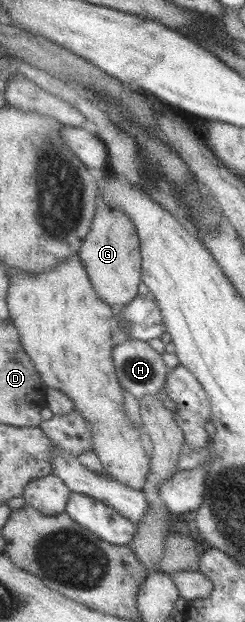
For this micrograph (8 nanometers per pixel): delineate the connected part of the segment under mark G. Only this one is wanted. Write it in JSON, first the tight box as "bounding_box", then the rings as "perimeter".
{"bounding_box":[77,201,142,309],"perimeter":[[[99,201],[90,232],[77,252],[96,294],[114,309],[127,305],[139,296],[142,266],[140,243],[134,223],[117,206]]]}

